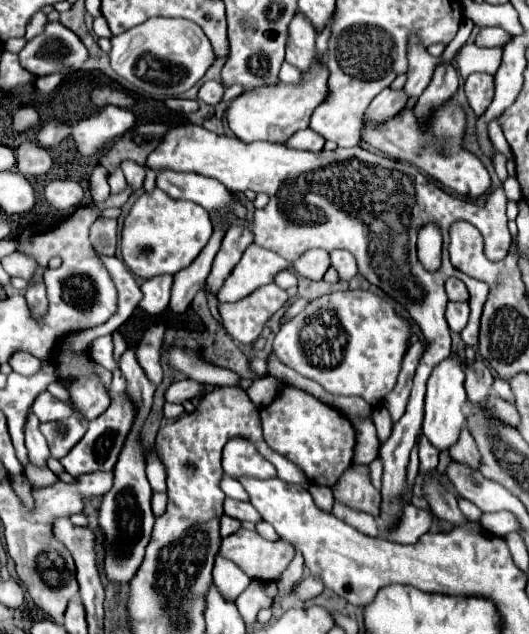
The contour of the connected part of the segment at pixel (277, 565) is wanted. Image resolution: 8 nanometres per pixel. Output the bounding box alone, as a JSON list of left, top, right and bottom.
[219,530,293,582]

